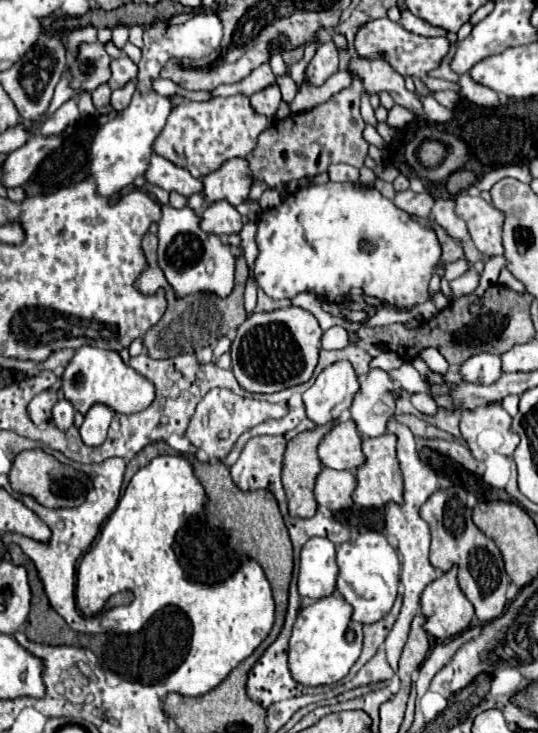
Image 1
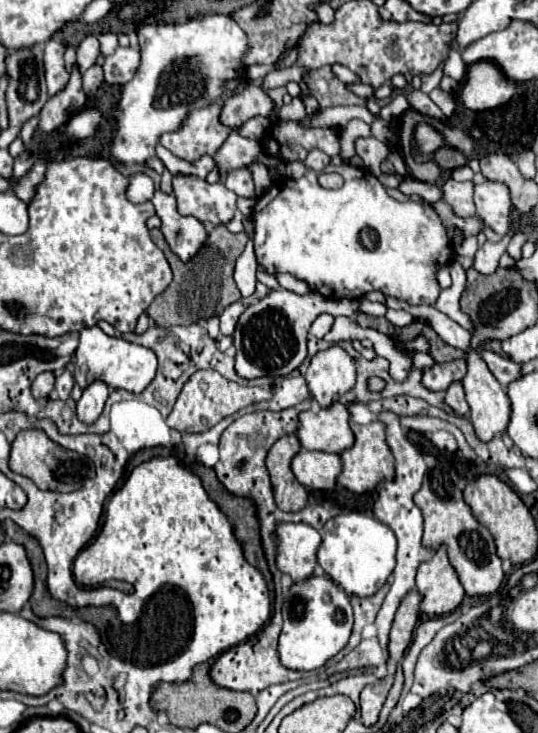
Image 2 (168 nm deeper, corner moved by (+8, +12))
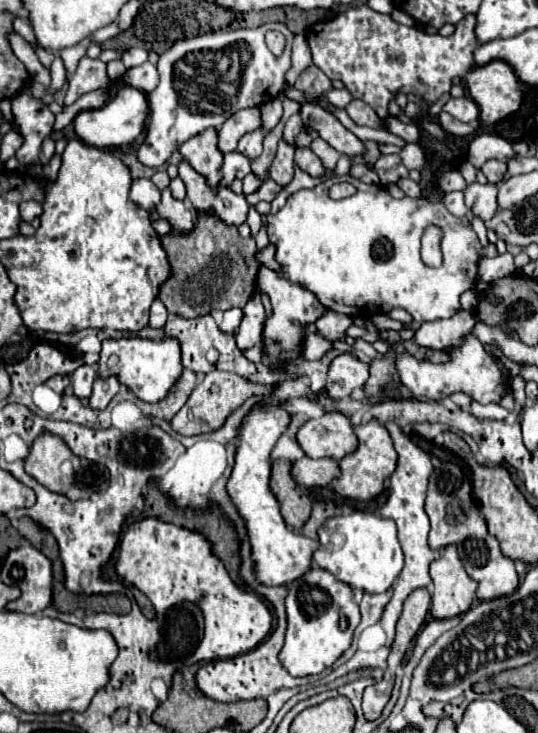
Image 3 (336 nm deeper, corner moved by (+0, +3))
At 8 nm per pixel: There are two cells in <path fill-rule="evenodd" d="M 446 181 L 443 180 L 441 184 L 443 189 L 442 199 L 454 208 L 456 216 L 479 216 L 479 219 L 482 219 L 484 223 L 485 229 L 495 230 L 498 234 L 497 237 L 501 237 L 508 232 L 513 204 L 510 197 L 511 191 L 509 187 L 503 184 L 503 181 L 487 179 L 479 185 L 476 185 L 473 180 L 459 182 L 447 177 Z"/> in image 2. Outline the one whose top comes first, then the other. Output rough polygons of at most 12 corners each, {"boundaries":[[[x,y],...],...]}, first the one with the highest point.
{"boundaries":[[[447,177],[443,201],[456,216],[476,216],[473,180]],[[503,181],[475,185],[476,216],[498,236],[510,229],[511,191]]]}

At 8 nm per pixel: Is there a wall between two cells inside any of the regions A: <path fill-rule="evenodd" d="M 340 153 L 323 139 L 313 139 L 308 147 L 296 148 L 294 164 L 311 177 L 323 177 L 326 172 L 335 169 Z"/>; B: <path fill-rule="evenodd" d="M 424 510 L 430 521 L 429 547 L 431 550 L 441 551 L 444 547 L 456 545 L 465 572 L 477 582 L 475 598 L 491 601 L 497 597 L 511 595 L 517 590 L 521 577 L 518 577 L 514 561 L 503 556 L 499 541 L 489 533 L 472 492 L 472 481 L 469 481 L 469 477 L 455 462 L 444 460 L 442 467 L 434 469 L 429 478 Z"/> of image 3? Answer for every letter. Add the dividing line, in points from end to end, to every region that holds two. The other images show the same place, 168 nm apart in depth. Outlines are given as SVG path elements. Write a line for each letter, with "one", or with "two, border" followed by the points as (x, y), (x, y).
A: two, border (307, 148), (319, 159), (327, 170)
B: one

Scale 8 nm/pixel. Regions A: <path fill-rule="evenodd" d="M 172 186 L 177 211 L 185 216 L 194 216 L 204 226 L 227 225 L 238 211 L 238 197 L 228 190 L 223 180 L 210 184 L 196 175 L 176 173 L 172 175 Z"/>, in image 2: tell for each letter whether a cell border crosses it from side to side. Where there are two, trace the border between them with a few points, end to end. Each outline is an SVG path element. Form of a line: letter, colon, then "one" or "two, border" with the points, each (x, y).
A: one

